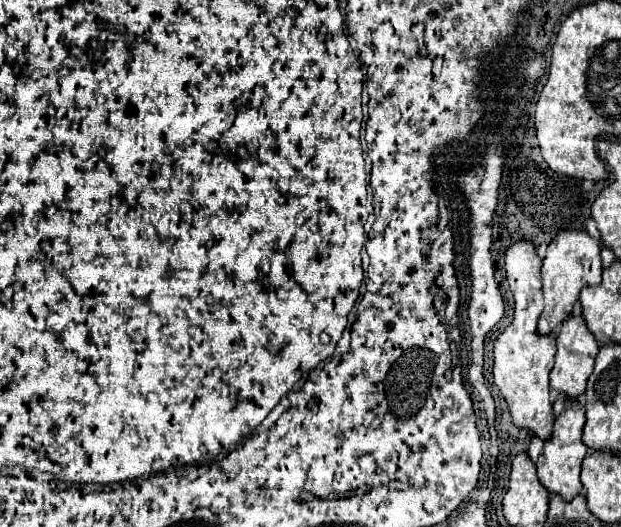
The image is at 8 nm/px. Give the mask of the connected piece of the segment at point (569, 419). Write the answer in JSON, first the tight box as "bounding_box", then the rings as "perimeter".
{"bounding_box":[535,394,587,502],"perimeter":[[[557,394],[555,402],[553,402],[553,414],[555,414],[553,436],[551,436],[551,440],[545,442],[543,454],[535,462],[537,464],[537,476],[549,494],[557,494],[569,502],[577,494],[581,494],[579,474],[581,474],[581,462],[587,454],[587,446],[581,444],[581,430],[585,424],[585,408],[577,398]]]}

